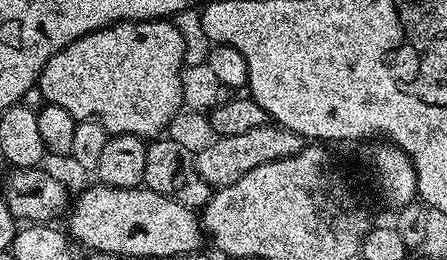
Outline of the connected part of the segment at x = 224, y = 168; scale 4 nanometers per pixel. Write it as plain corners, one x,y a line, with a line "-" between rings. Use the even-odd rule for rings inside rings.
267,122
255,130
247,130
247,134
217,136
211,146
196,153
195,167
203,178
203,182
207,182
214,189
226,188
239,182
239,178
243,178
243,174
251,174
251,170
255,170
255,166
263,166
269,162
291,158
295,154
299,154
306,144
306,137
282,128
276,122

